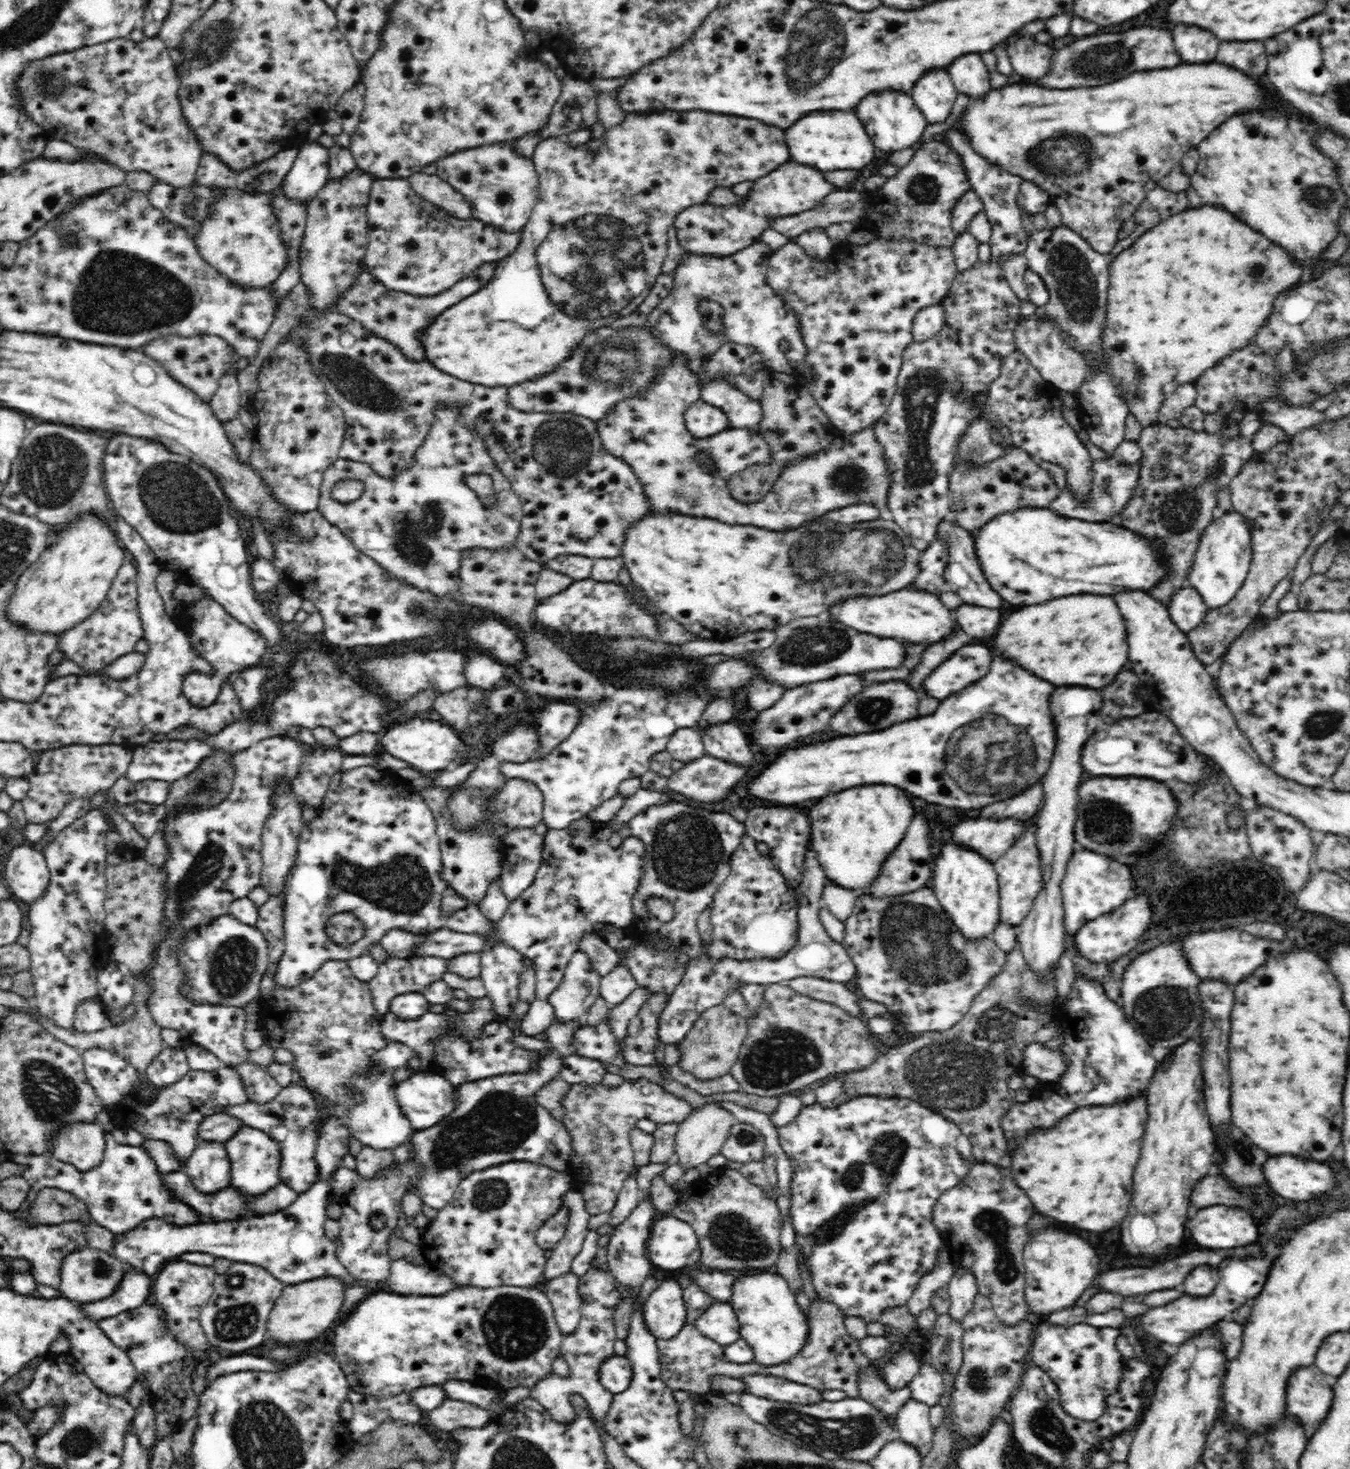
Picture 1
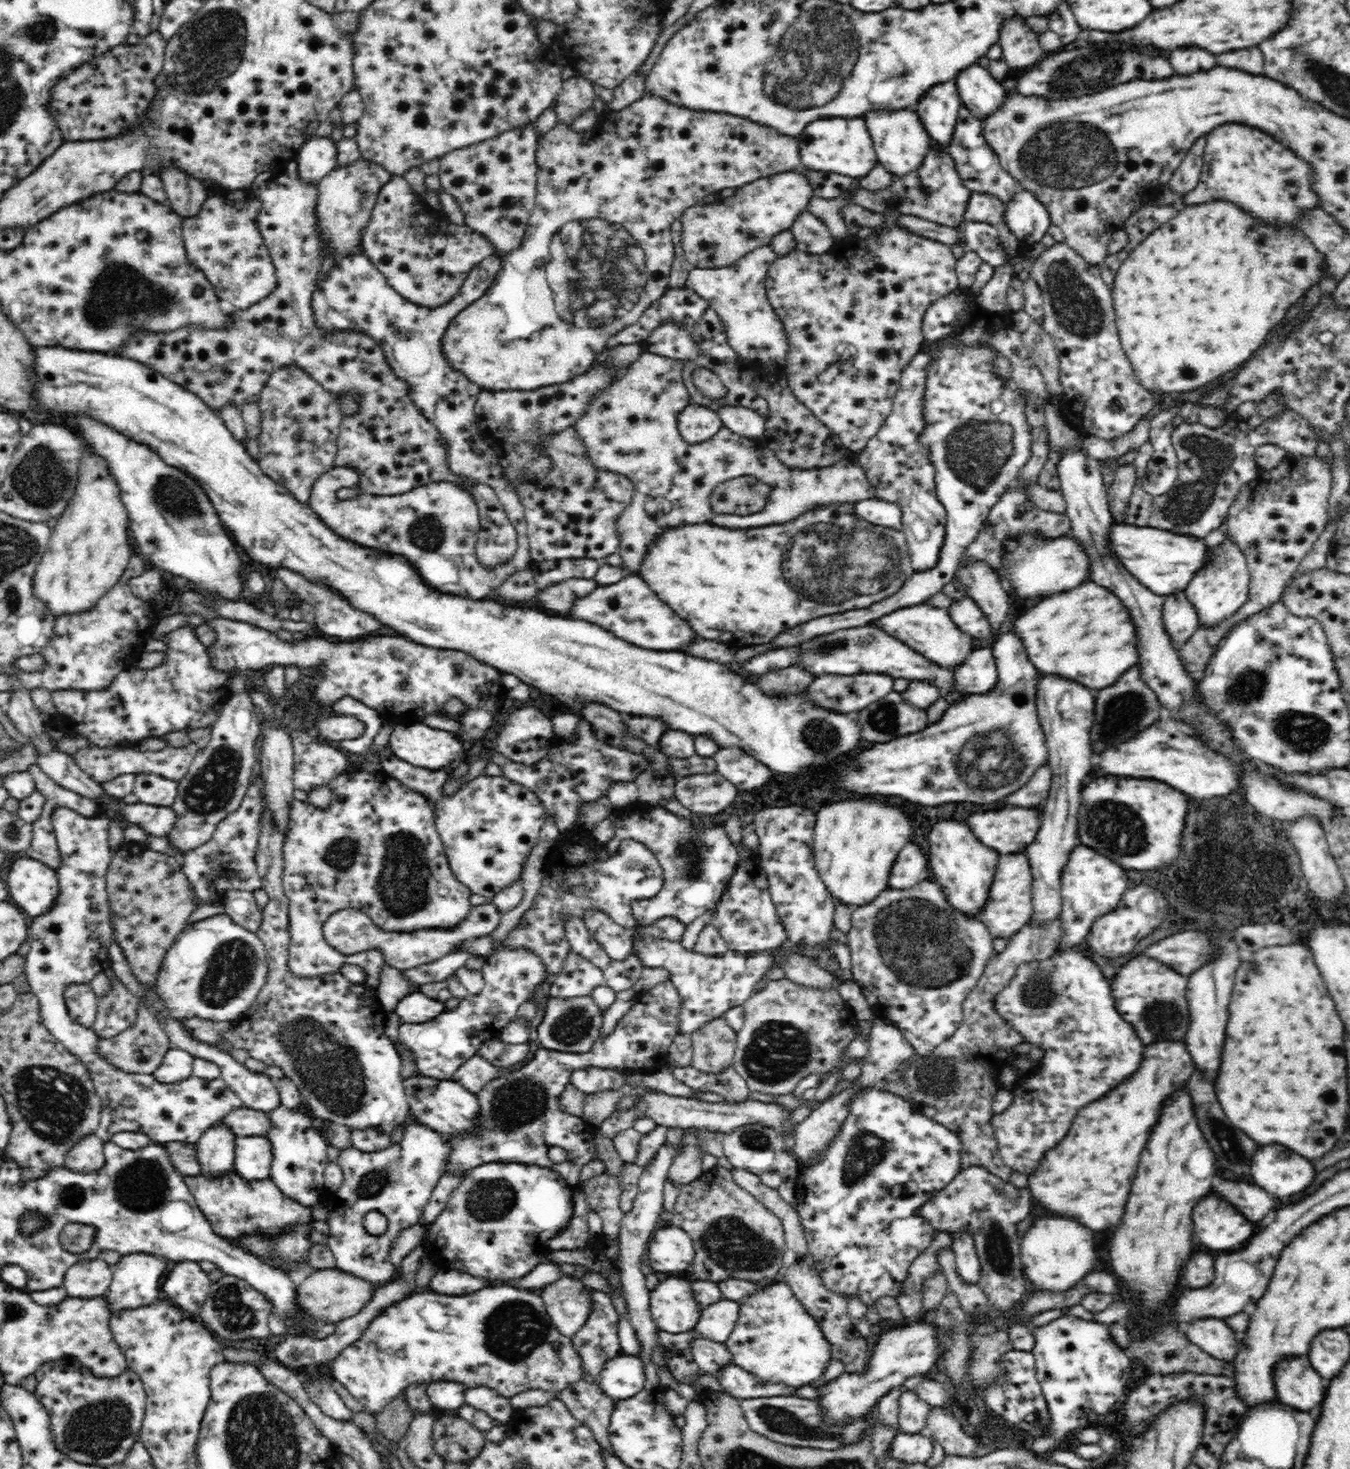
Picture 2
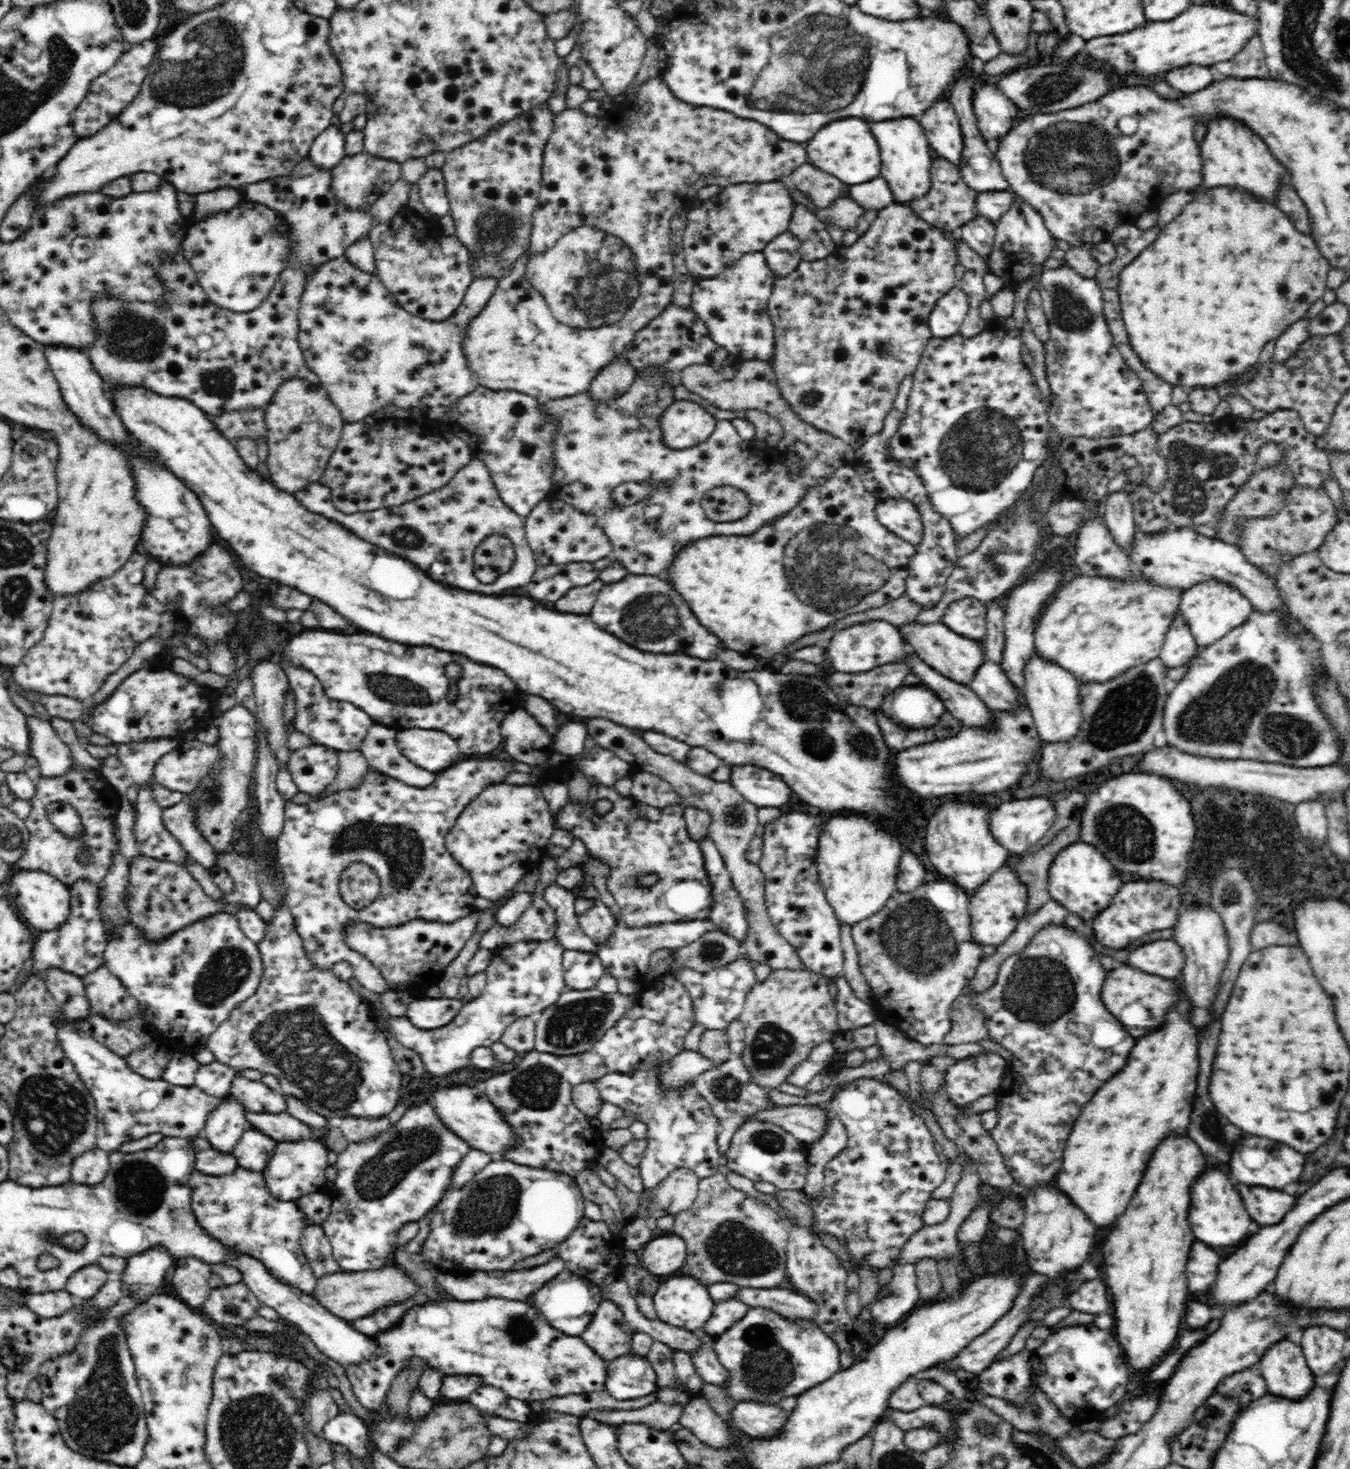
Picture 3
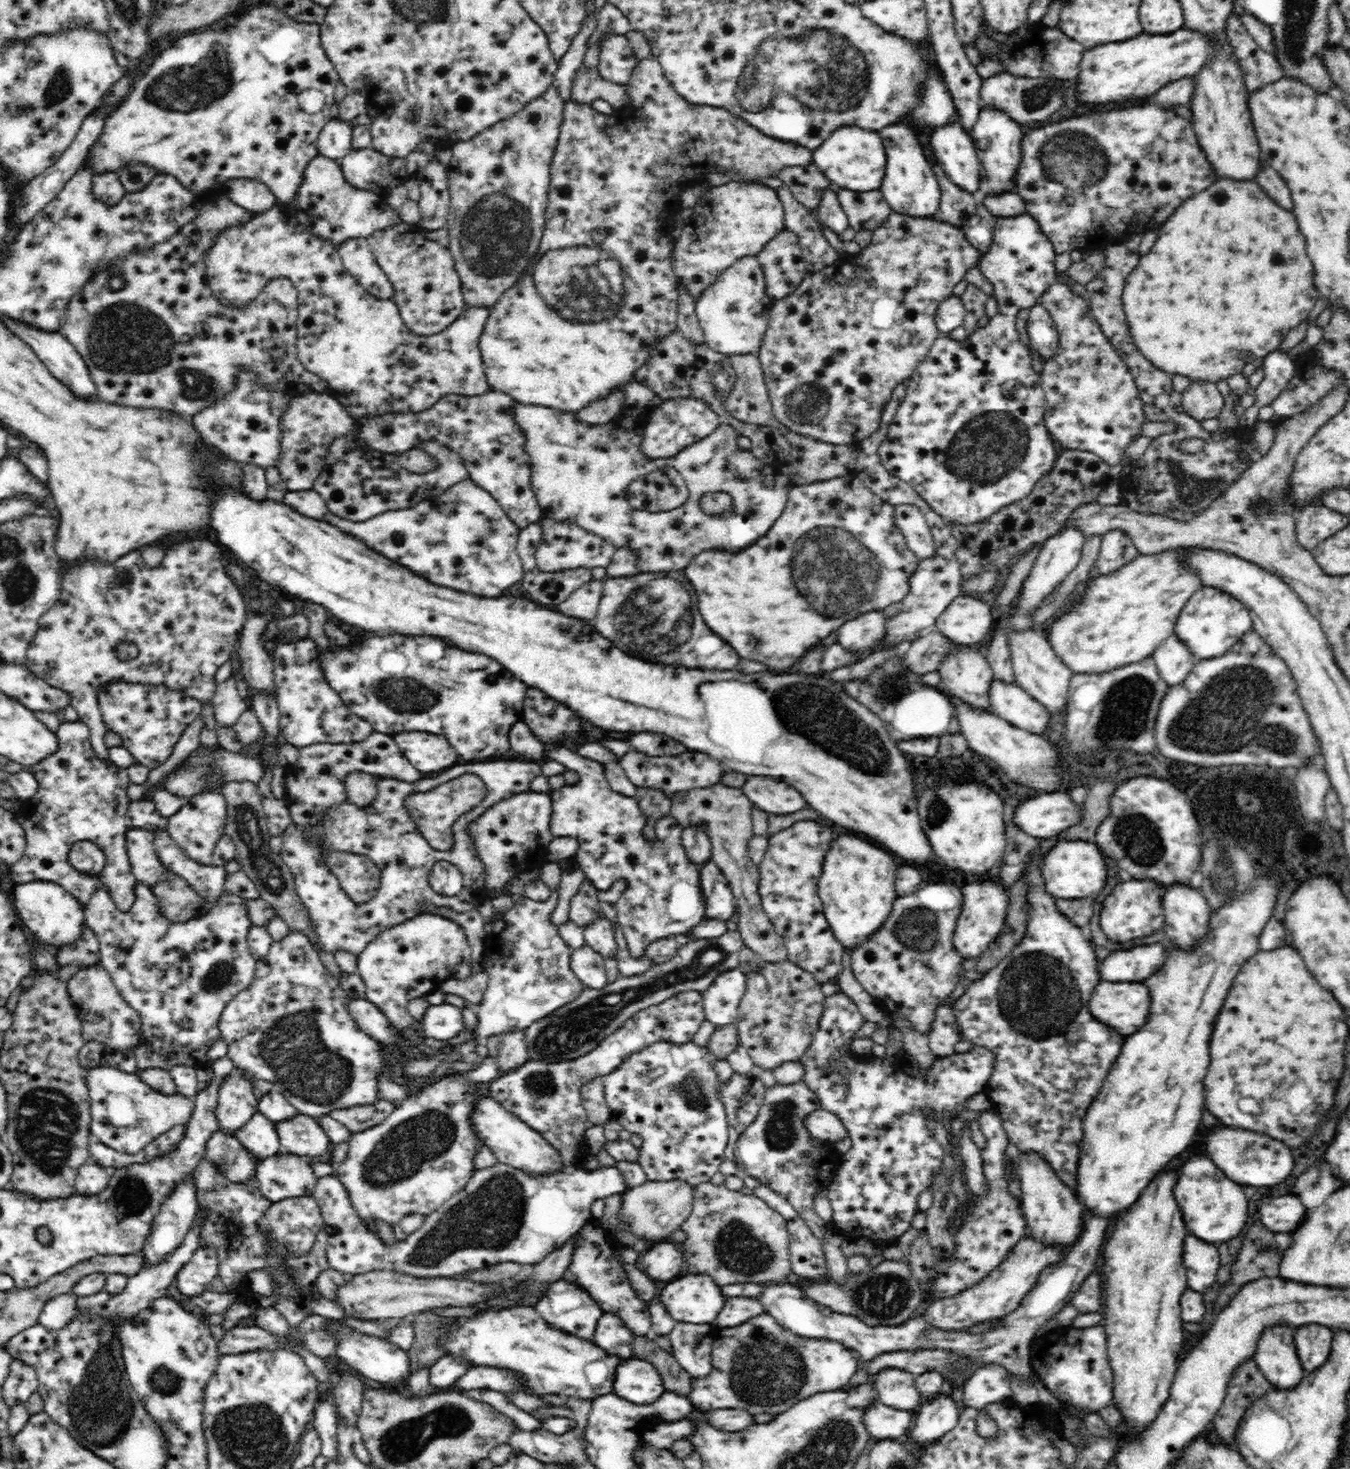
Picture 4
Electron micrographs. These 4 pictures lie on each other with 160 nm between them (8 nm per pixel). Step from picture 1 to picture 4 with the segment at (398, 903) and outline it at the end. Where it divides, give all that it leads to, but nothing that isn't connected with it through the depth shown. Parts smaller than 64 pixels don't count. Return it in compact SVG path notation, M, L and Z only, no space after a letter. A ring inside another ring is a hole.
M510 760L510 762L476 762L476 764L458 764L438 774L436 778L424 778L412 782L400 782L394 778L378 782L378 796L371 806L357 807L354 803L345 802L342 806L330 807L323 815L323 821L318 822L319 834L322 834L326 846L330 850L351 854L351 856L367 856L378 867L380 886L376 894L366 903L354 903L344 892L332 872L328 872L326 865L318 862L319 850L313 844L314 839L307 839L303 830L298 826L290 825L281 836L284 840L282 858L291 870L295 880L295 892L306 907L310 925L314 926L317 934L314 945L318 945L325 953L334 953L336 950L347 950L352 954L360 954L365 946L374 940L378 934L392 926L396 926L413 917L418 917L425 905L450 908L458 912L470 911L477 908L477 904L488 902L483 886L485 885L485 868L478 849L471 842L470 825L486 814L491 806L512 798L515 794L528 794L532 780L542 775L541 761ZM464 774L474 774L486 785L488 794L479 806L466 812L453 824L455 844L448 851L434 850L422 838L414 827L414 822L408 816L403 806L403 800L412 793L428 792L441 784L455 780ZM438 861L451 862L463 874L463 889L457 895L439 895L434 892L429 883L429 874Z

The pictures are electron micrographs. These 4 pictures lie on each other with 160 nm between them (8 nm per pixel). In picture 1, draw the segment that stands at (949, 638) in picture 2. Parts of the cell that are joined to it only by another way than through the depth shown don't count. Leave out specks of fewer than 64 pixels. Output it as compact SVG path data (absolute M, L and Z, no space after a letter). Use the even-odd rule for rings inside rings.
M902 587L879 597L850 598L832 607L826 614L831 620L841 622L863 633L882 638L894 638L910 645L926 645L926 648L953 635L957 622L951 611L939 599L939 595L913 587Z

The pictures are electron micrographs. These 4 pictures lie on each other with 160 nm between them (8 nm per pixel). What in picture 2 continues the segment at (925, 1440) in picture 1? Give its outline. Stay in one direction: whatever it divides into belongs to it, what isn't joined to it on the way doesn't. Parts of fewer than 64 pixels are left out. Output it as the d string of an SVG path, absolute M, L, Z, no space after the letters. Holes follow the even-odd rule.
M904 1389L899 1397L899 1432L916 1433L924 1432L924 1420L928 1416L931 1406L921 1400L916 1392Z

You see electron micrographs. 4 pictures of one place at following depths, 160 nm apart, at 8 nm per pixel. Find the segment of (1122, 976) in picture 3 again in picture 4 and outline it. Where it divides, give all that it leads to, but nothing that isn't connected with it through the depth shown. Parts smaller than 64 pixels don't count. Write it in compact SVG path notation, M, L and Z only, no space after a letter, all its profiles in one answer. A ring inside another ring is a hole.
M1100 982L1094 989L1089 1000L1089 1010L1094 1010L1102 1022L1110 1022L1118 1034L1134 1034L1140 1026L1148 1020L1148 990L1142 984L1128 984L1128 982Z

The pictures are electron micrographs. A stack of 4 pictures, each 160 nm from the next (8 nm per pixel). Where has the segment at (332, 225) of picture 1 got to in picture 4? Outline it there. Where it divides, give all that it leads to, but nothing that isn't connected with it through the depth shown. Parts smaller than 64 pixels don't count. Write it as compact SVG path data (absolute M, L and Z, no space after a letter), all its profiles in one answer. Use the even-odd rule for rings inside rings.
M372 147L353 148L336 161L351 186L385 198L396 185L408 178L404 158L386 156Z

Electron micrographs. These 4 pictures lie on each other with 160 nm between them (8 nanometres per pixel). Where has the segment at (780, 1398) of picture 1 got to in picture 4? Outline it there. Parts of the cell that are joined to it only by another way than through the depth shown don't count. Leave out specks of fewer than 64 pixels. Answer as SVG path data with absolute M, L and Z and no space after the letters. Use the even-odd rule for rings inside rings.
M678 1323L667 1335L671 1342L671 1354L694 1379L703 1378L712 1370L714 1335L712 1326L691 1323Z

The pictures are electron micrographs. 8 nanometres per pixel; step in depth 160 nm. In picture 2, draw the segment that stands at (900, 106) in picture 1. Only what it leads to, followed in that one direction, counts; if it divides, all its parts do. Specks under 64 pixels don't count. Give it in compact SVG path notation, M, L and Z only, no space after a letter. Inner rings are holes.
M910 109L897 111L870 110L863 116L868 132L874 140L878 163L892 176L902 178L906 173L916 170L930 148L930 135L922 124L917 112Z

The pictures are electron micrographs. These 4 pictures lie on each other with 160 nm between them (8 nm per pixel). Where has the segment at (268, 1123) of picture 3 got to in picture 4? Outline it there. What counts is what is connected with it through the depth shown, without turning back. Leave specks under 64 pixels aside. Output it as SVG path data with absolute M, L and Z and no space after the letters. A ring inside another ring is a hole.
M302 1113L274 1124L282 1151L315 1160L327 1160L333 1143L315 1117Z

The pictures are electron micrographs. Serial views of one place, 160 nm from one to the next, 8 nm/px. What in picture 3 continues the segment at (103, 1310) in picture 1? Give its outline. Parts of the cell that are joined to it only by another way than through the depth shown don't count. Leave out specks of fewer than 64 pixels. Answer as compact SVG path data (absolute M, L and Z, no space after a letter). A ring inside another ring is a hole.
M158 1246L141 1251L128 1259L126 1274L121 1277L124 1290L132 1291L138 1299L147 1301L155 1295L157 1288L164 1282L168 1268L172 1266L173 1258L166 1247Z

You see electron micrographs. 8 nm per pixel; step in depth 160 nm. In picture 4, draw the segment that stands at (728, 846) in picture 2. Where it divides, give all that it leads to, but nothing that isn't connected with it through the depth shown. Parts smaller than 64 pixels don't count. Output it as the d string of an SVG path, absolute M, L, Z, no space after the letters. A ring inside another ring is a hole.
M563 744L560 745L552 745L550 748L550 754L547 759L555 760L559 762L561 765L565 767L566 770L575 771L578 773L580 777L578 782L572 785L564 785L559 790L550 790L548 795L550 796L551 801L553 802L551 820L549 830L551 834L553 834L553 838L576 838L579 841L578 852L575 855L576 860L578 861L579 868L585 872L585 878L587 881L591 881L599 891L610 890L614 883L619 880L626 881L626 890L620 894L620 900L618 900L617 908L618 908L618 924L621 928L621 931L624 935L624 938L627 943L628 953L630 953L630 957L632 958L640 958L644 956L646 949L652 942L656 940L660 940L661 938L667 938L669 936L676 936L677 934L689 934L689 932L700 922L705 920L705 898L702 897L702 890L700 886L700 871L696 868L694 863L690 863L688 857L686 857L686 851L683 847L682 843L682 825L678 825L678 822L674 818L671 818L668 815L666 818L662 818L662 820L657 820L652 826L652 828L648 827L646 822L647 818L643 816L643 813L640 811L639 805L636 803L636 800L632 797L619 794L618 792L614 792L610 789L610 784L608 780L605 778L605 773L603 769L600 767L599 762L594 762L594 759L589 759L579 755L577 752L574 753L570 751L570 749L565 748Z

